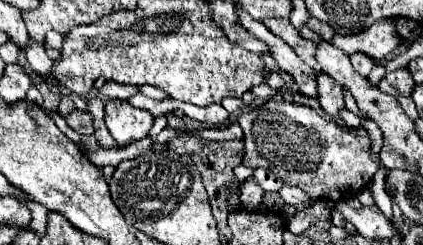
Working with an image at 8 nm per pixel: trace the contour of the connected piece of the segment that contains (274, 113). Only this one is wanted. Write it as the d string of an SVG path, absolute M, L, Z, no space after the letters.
M268 99L260 107L242 113L238 125L244 131L242 165L252 169L266 167L284 183L306 191L312 199L336 203L356 197L380 169L380 163L370 155L372 141L366 129L340 127L302 103Z

